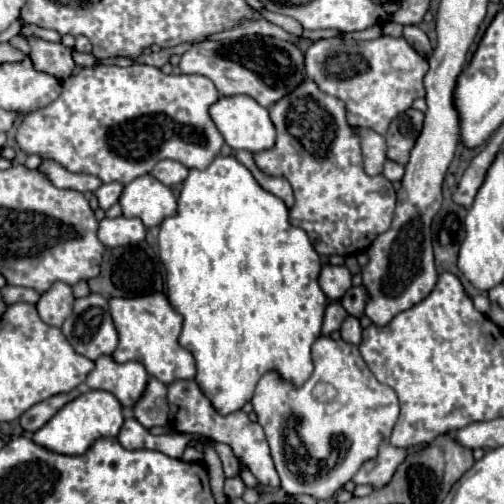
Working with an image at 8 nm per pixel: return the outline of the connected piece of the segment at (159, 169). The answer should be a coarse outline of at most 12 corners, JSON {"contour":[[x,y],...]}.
{"contour":[[160,160],[150,174],[166,186],[184,182],[188,168]]}

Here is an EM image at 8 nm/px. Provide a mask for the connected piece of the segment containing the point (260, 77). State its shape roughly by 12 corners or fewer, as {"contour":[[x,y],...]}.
{"contour":[[270,36],[198,42],[182,74],[266,108],[306,74],[298,46]]}

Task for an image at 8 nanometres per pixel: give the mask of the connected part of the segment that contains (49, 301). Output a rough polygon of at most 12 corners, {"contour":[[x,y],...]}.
{"contour":[[56,282],[36,304],[40,318],[62,326],[72,314],[72,288]]}

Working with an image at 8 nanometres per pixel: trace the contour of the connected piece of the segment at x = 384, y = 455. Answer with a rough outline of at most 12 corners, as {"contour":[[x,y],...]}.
{"contour":[[390,444],[376,460],[366,462],[352,478],[354,484],[376,488],[390,482],[406,450]]}

